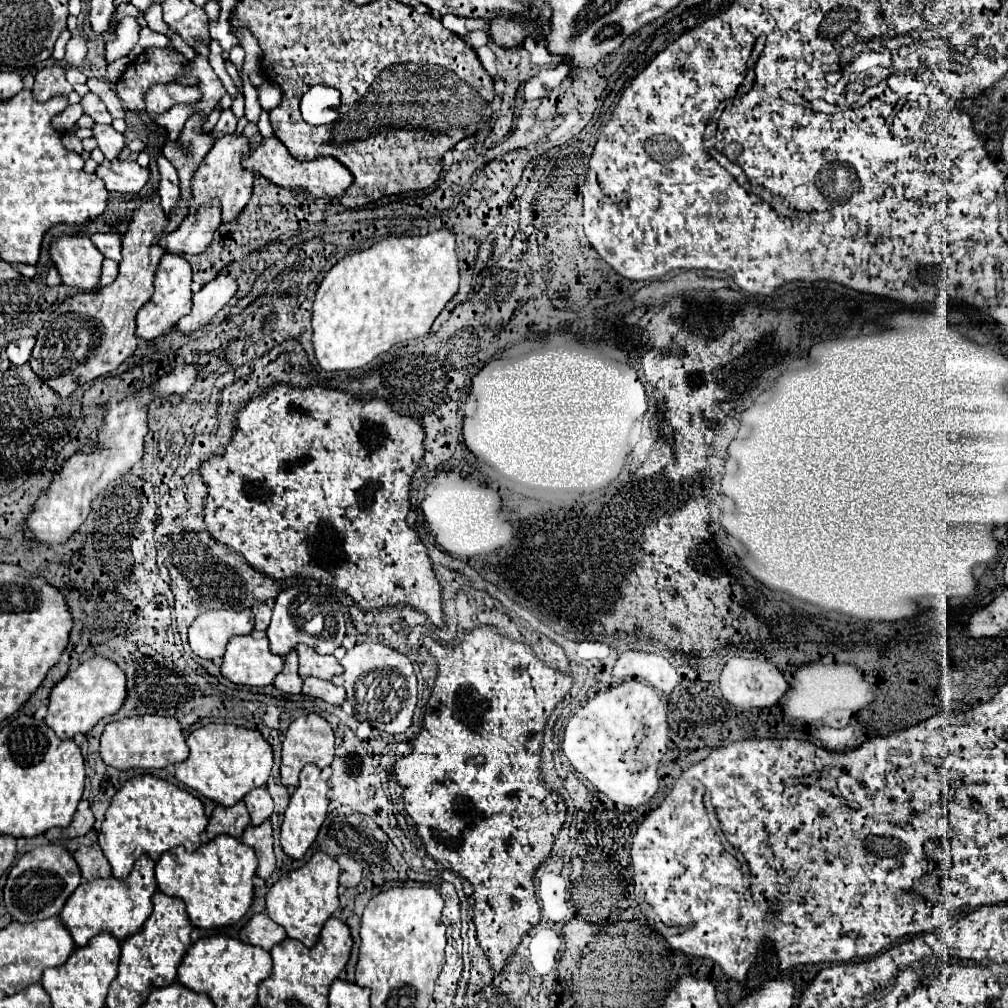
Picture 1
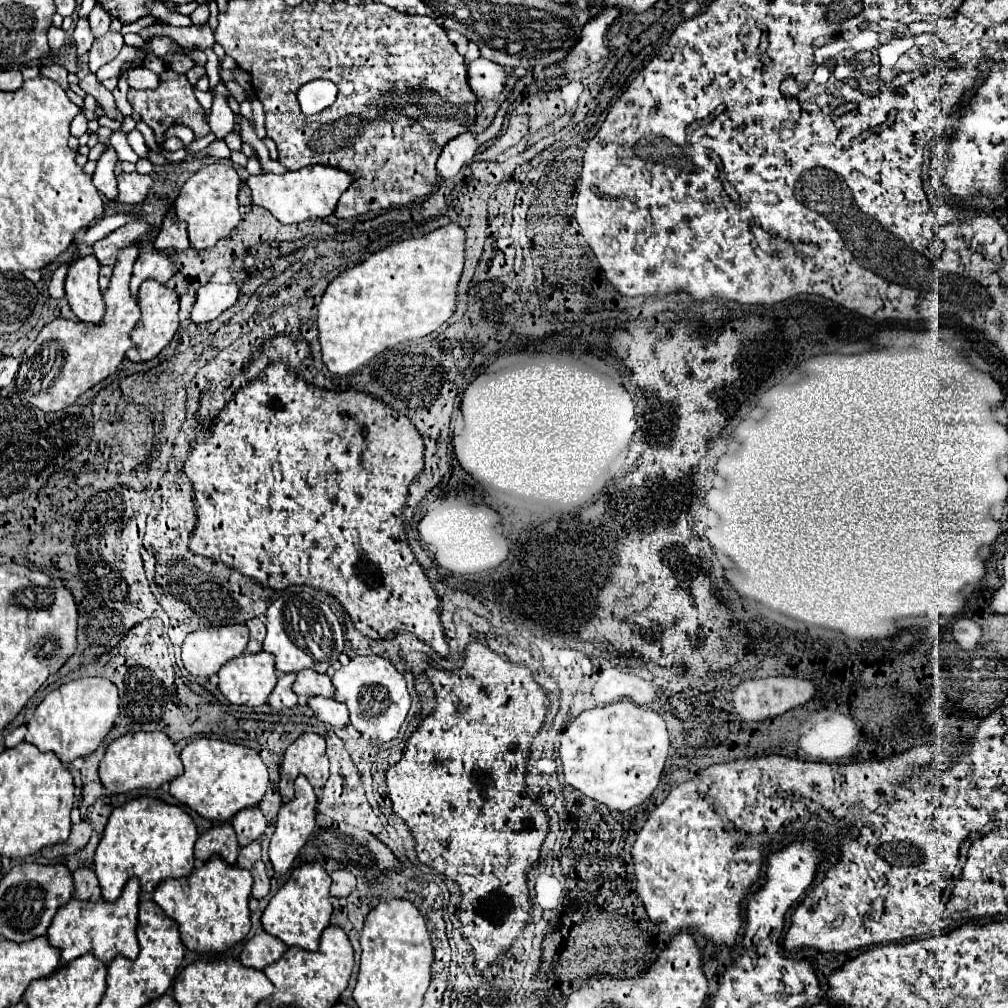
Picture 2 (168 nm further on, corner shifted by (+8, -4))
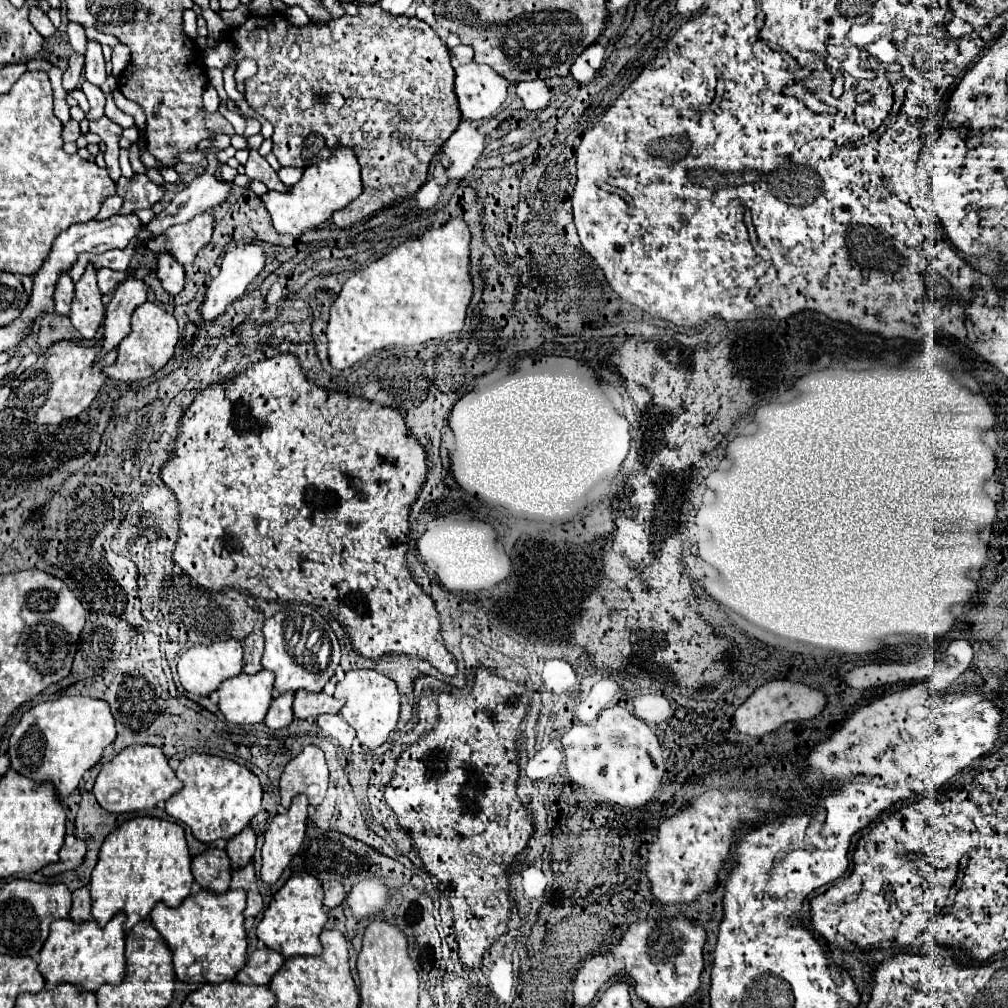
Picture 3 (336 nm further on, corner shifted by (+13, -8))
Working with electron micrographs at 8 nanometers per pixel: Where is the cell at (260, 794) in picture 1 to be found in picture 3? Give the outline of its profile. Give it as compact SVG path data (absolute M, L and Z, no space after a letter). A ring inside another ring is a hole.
M245 827L239 835L235 835L227 847L225 847L229 861L231 861L231 869L243 869L245 865L251 863L253 853L255 853L255 833L251 827Z

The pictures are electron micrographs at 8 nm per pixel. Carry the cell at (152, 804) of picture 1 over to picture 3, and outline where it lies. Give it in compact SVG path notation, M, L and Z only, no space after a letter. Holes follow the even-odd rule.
M135 817L117 827L101 847L99 861L91 873L91 915L97 925L105 927L111 917L125 913L123 929L129 933L135 923L149 917L157 903L179 907L189 897L191 887L191 857L183 827L155 817Z

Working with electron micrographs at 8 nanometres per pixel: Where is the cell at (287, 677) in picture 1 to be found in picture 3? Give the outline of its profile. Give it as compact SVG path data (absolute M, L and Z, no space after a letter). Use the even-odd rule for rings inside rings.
M283 693L283 697L275 697L271 703L271 709L265 717L265 725L269 729L283 729L289 727L293 721L293 693Z

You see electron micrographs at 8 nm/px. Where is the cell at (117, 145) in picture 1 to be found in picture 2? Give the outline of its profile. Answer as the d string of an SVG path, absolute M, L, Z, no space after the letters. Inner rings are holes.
M106 147L106 151L100 155L96 171L92 175L94 187L104 193L108 199L114 201L116 197L116 175L114 175L114 167L118 163L118 155L114 147Z

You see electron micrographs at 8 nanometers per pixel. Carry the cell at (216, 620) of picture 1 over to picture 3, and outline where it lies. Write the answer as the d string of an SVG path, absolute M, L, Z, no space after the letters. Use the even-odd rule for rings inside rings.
M227 639L221 643L211 643L211 645L197 645L191 647L183 653L179 665L179 683L187 693L195 693L195 695L211 695L213 691L219 689L219 685L225 679L237 677L243 671L243 647L239 641L235 639Z

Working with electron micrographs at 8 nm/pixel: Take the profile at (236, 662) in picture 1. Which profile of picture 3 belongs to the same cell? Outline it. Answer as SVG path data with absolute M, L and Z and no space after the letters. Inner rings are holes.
M259 671L257 675L233 677L219 687L219 709L227 721L237 725L261 723L273 701L273 675Z

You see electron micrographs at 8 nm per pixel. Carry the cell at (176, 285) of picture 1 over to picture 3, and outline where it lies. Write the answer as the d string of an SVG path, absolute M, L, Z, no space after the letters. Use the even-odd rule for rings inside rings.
M143 303L139 309L135 309L133 319L131 319L131 335L123 339L117 347L117 361L109 367L105 367L105 373L113 381L121 383L131 383L139 379L153 377L175 353L177 345L177 321L173 315L169 315L165 309L161 309L155 303Z

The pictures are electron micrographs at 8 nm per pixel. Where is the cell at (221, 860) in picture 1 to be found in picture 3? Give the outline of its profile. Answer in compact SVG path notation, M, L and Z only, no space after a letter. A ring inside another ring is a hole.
M201 889L197 895L189 895L177 909L167 909L167 905L163 903L159 903L159 907L153 909L151 923L173 953L175 977L179 981L185 979L185 971L195 959L201 959L203 963L205 983L219 985L225 981L235 981L235 975L243 969L247 959L247 933L243 929L243 909L245 893L241 889L229 889L223 895L213 895Z

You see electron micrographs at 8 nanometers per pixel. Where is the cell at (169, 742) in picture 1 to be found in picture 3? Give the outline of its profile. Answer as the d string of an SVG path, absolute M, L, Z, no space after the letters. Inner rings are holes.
M131 745L123 749L117 757L113 757L109 763L103 765L93 793L97 797L97 803L107 813L133 813L133 811L145 811L153 809L159 801L167 801L171 795L175 795L181 789L181 781L171 771L167 757L159 747L153 745ZM117 791L117 799L109 799L109 793Z

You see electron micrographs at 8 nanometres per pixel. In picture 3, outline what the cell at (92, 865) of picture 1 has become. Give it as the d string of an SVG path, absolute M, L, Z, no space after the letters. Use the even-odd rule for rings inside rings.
M87 887L73 891L73 907L71 907L69 917L73 923L85 923L91 919L91 897L89 897Z

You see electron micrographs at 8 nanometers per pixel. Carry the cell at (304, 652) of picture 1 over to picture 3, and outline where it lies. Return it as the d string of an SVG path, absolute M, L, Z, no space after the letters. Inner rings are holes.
M299 691L299 693L295 693L293 713L297 719L313 723L323 713L337 715L343 705L345 705L343 701L337 701L335 697L329 697L325 693L303 693L303 691Z

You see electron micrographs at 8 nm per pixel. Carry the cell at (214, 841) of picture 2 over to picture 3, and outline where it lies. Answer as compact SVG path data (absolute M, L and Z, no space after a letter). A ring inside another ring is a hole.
M209 849L203 855L197 855L191 863L191 871L201 889L211 893L225 893L231 883L231 865L223 849Z

